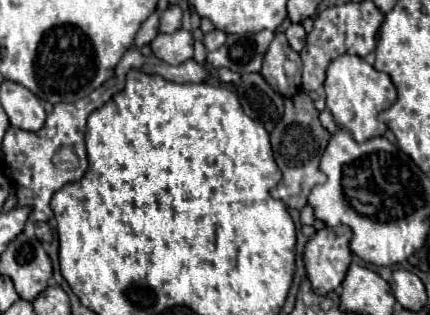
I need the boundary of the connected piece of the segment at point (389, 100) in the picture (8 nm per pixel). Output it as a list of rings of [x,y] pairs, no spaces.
[[[347,53],[331,61],[325,79],[325,95],[327,95],[327,109],[331,111],[337,127],[347,129],[357,143],[381,137],[387,131],[385,123],[379,121],[379,113],[383,109],[389,109],[397,99],[395,85],[391,83],[391,77],[387,73],[381,73],[371,65],[367,65],[361,57]]]

